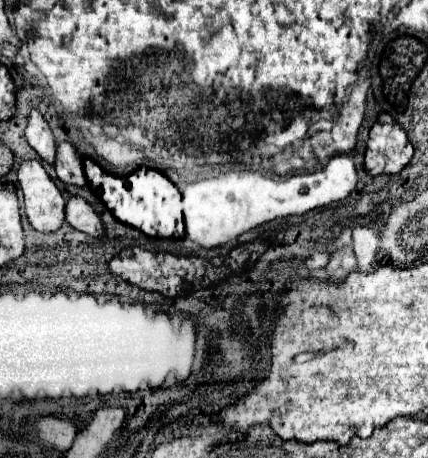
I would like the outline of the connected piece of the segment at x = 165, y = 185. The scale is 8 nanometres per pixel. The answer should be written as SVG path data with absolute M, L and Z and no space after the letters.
M84 159L84 171L88 177L90 187L98 193L104 201L108 211L122 223L144 231L148 237L160 239L182 239L184 231L184 217L182 217L182 195L176 185L162 175L160 171L140 167L128 177L116 177L100 169L92 159Z

